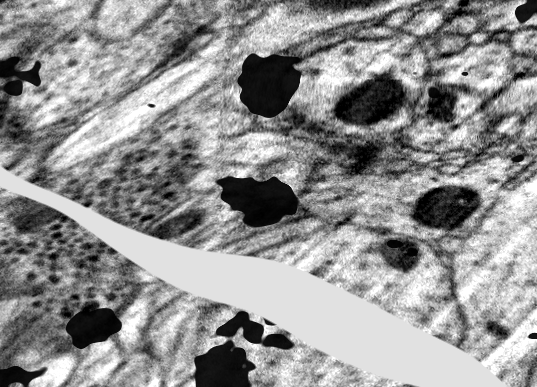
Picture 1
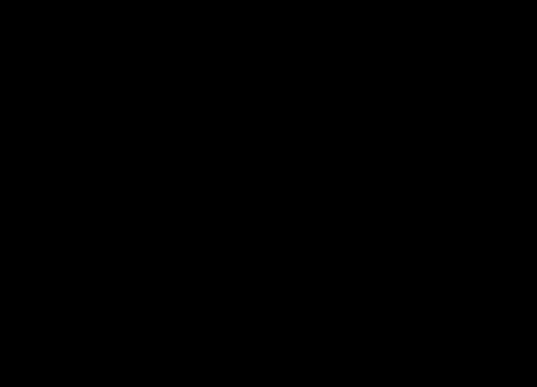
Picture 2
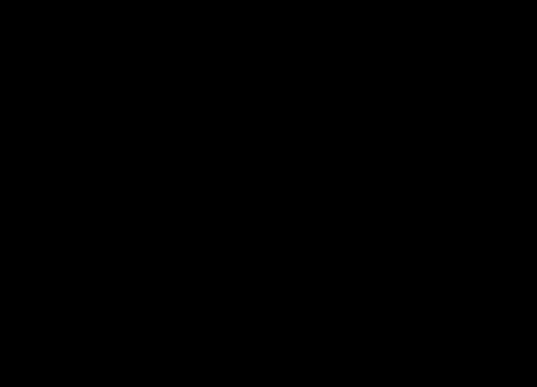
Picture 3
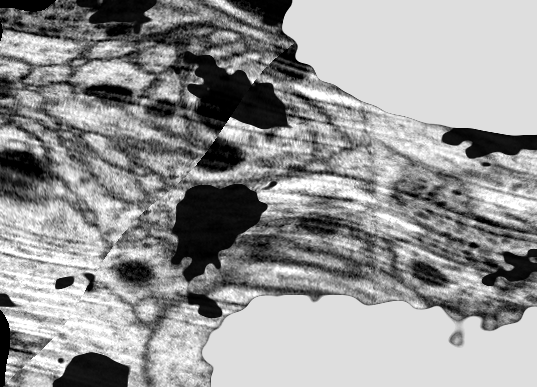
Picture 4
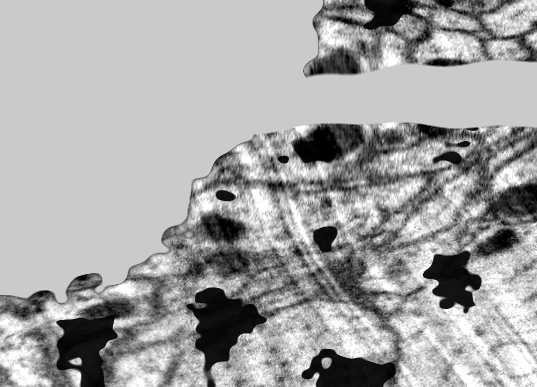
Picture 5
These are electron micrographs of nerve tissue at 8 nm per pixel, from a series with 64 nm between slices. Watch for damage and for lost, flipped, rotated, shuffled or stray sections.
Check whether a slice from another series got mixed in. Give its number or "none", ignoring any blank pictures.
none

